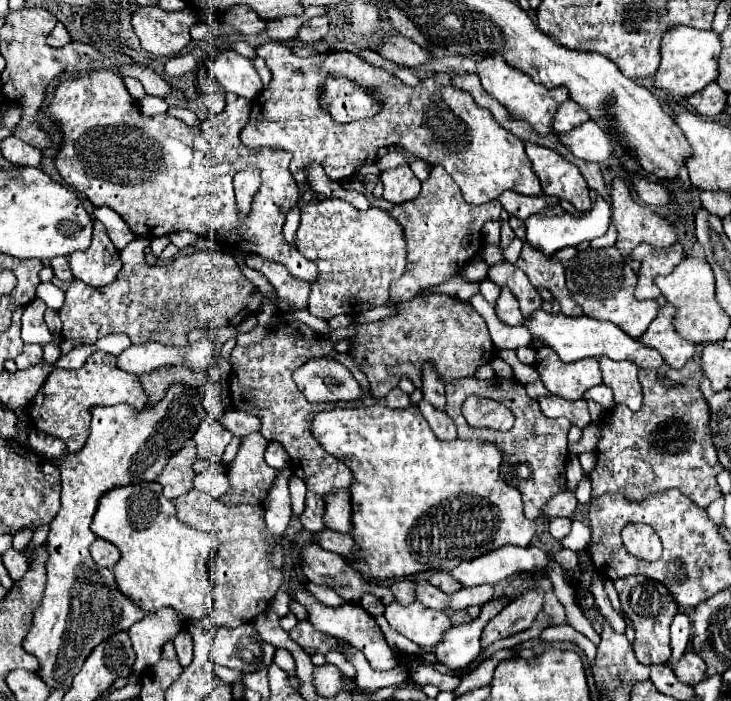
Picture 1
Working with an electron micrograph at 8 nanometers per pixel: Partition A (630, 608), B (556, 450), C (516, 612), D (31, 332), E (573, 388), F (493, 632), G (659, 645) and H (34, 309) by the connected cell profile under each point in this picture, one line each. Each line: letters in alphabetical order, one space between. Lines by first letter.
A G
B
C F
D H
E

